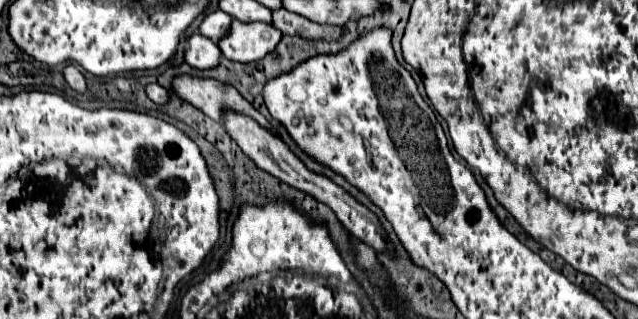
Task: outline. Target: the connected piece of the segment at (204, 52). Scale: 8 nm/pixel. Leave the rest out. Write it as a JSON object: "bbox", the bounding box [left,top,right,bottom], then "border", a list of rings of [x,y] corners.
{"bbox":[185,33,221,69],"border":[[[193,33],[189,39],[187,39],[187,49],[185,49],[185,63],[193,65],[195,69],[211,69],[219,63],[219,57],[221,57],[221,51],[219,47],[199,35],[199,33]]]}

